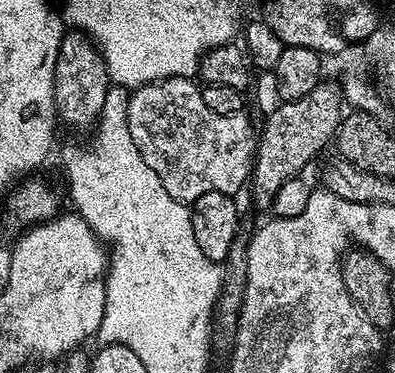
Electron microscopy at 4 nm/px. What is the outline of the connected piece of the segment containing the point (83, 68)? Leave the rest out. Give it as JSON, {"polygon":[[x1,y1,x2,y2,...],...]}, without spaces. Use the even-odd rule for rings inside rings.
{"polygon":[[82,31,64,32,55,64,55,107,60,122,75,129,90,130,101,115,105,95,113,82,98,45]]}

